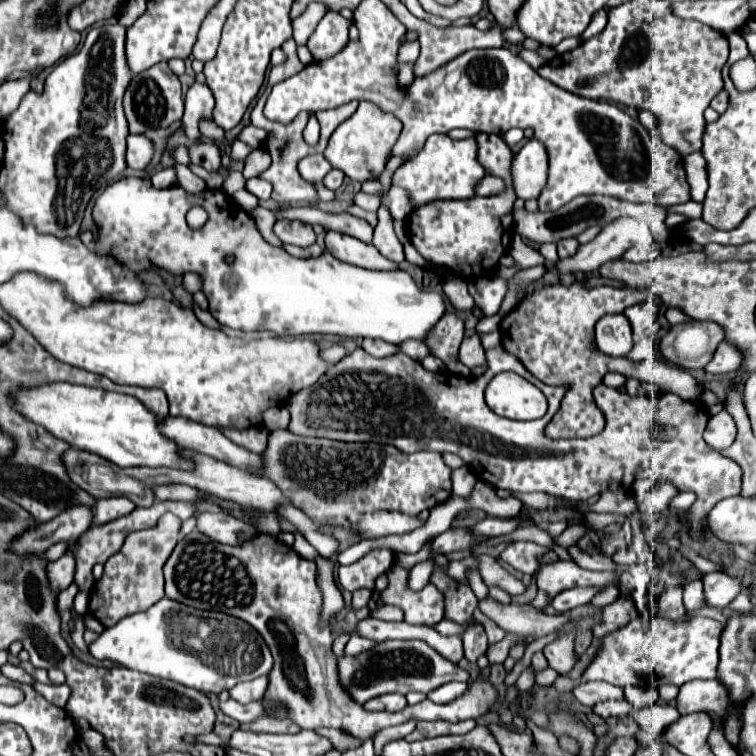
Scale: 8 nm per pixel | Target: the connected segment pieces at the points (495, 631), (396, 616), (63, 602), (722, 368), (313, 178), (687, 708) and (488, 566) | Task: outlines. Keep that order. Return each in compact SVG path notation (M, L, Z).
M478 608L474 610L474 618L482 623L489 645L495 644L505 637L506 631L497 626L497 624L490 620L486 615L482 614Z
M380 606L376 610L370 610L370 616L378 620L394 620L394 622L400 622L404 618L402 610L396 606Z
M72 584L72 586L68 586L66 590L62 590L60 592L60 596L58 596L58 614L62 614L64 610L70 610L72 608L72 598L76 596L76 584Z
M722 342L712 354L712 362L704 366L704 372L728 376L736 372L740 366L742 366L742 354L734 346L728 346L726 342Z
M316 154L316 156L306 156L300 160L298 164L298 172L304 180L308 182L320 182L328 172L332 170L330 162L322 156L322 154Z
M692 680L692 682L684 684L680 694L678 694L680 714L712 710L724 718L728 708L730 708L728 692L720 680L712 680L712 682Z
M476 554L476 560L478 560L478 568L480 568L480 574L486 582L486 586L492 586L492 584L498 584L502 588L506 588L512 596L516 594L522 594L526 590L524 582L514 578L510 572L506 572L498 562L496 558L492 558L490 554Z

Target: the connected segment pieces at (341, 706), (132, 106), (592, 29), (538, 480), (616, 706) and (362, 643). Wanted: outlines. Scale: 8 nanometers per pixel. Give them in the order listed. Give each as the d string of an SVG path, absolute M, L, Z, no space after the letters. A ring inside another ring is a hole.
M192 530L186 534L174 548L172 556L168 558L164 566L164 578L166 578L166 596L178 602L184 602L192 608L200 610L220 610L230 616L242 618L250 626L254 626L274 656L274 668L270 672L270 686L264 694L264 700L268 706L274 706L282 702L288 710L288 718L302 728L338 728L348 730L352 736L360 740L372 738L378 730L404 724L408 720L446 720L446 722L460 722L466 718L480 718L490 712L492 704L498 700L498 690L492 686L488 678L478 678L468 682L468 690L456 698L450 704L434 704L430 700L424 700L416 706L406 706L400 712L366 712L360 704L356 704L338 684L336 674L336 662L338 658L332 652L332 634L330 628L320 628L320 606L322 606L322 594L316 586L316 564L312 560L300 558L290 546L280 542L276 536L270 534L256 534L254 538L248 538L248 542L240 540L238 546L226 546L220 542L214 542L200 530Z
M160 62L140 74L136 74L124 94L124 112L130 124L130 132L146 132L150 128L168 128L180 120L184 113L184 96L178 76L170 72L166 62Z
M600 10L600 14L596 16L596 18L592 18L592 22L590 22L590 26L584 30L584 34L582 34L582 40L590 40L592 36L596 36L596 34L600 34L602 30L604 30L604 26L606 26L606 10Z
M502 346L486 350L486 362L488 370L480 378L472 376L456 376L450 374L448 370L444 372L430 372L422 366L420 360L414 360L402 352L396 352L386 358L374 358L366 354L362 348L346 354L338 364L330 366L326 374L310 388L304 388L296 394L292 394L286 402L286 408L290 412L290 424L288 430L298 436L316 436L316 438L332 438L332 440L344 440L344 442L378 442L378 444L392 444L398 450L410 454L410 452L452 452L460 456L470 470L476 474L478 480L488 482L494 488L504 488L510 492L546 492L546 494L560 494L568 500L588 500L594 494L602 494L604 488L610 482L620 482L624 488L634 490L638 484L652 486L654 474L672 480L680 490L690 490L696 492L698 500L690 508L690 536L700 540L704 534L704 518L708 510L712 510L720 500L738 496L742 488L742 470L740 466L722 456L720 452L712 450L704 438L704 426L708 420L708 414L700 402L688 402L682 398L676 398L676 394L662 394L658 400L652 398L642 398L642 396L628 396L618 392L616 388L608 388L604 384L598 384L594 388L594 400L598 408L606 416L606 428L592 436L592 438L576 438L576 440L550 440L544 436L544 426L560 408L560 402L567 391L567 387L549 386L534 378L518 358L514 358L510 352L506 352ZM500 372L516 372L528 382L532 382L536 388L542 390L542 394L548 400L548 410L542 418L532 420L532 422L518 422L518 420L508 420L498 414L494 414L488 404L482 400L484 398L484 388L488 382L500 374ZM484 416L484 426L472 426L472 418L482 418ZM654 424L668 424L676 428L676 438L668 442L660 442L652 438L652 426Z
M604 700L604 702L598 702L592 710L598 716L602 716L602 718L610 718L610 716L630 714L632 712L632 706L626 700Z
M352 634L352 636L350 636L350 640L348 640L348 644L346 644L346 648L344 648L344 654L350 654L350 656L360 654L360 652L364 652L364 650L372 648L374 644L376 644L376 642L366 640L366 638L360 638L360 636Z

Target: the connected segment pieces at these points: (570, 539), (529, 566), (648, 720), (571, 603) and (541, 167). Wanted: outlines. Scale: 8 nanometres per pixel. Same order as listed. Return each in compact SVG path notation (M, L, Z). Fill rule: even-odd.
M568 526L566 532L564 532L560 538L556 538L556 542L558 542L560 546L572 546L572 544L578 542L578 538L580 538L584 532L586 532L584 526Z
M512 542L502 550L500 558L504 562L508 562L510 566L514 566L518 572L532 576L538 570L540 558L546 552L548 552L548 548L544 548L536 542Z
M654 704L636 714L636 722L650 734L662 732L668 724L672 724L678 718L680 718L678 710L668 704Z
M570 588L570 590L564 590L552 600L552 608L556 612L568 612L568 610L578 608L582 604L588 604L598 590L600 588Z
M532 138L512 162L514 190L518 198L538 198L548 176L548 154L543 144Z

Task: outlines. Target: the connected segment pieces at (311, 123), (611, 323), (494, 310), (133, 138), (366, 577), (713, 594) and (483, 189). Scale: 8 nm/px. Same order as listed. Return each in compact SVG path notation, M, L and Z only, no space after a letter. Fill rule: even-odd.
M310 116L306 128L304 128L304 140L308 144L316 144L318 142L318 132L320 132L320 126L318 126L318 120L316 116Z
M606 314L596 324L596 344L608 356L626 356L632 348L632 330L624 314Z
M498 276L494 278L478 278L474 282L468 284L468 292L472 294L476 306L480 306L480 310L486 316L498 314L498 308L504 300L506 294L506 282Z
M142 134L128 136L128 150L126 150L126 164L132 170L144 170L152 158L152 144Z
M372 550L358 562L354 562L350 566L340 566L338 568L338 584L348 592L354 592L358 588L372 590L374 580L380 574L388 572L392 562L394 562L392 550Z
M712 572L704 574L704 596L708 606L726 608L742 590L742 578L730 576L726 572Z
M486 176L478 182L478 186L474 188L476 196L492 196L492 194L498 194L500 190L504 190L504 182L500 178L494 178L494 176Z

